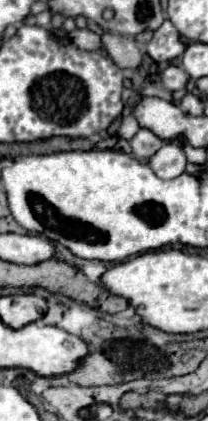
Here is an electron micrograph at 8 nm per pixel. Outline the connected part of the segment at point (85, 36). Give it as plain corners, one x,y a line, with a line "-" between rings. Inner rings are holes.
75,30
73,34
73,44
81,50
103,50
103,44
101,44
101,36
95,34
93,30

